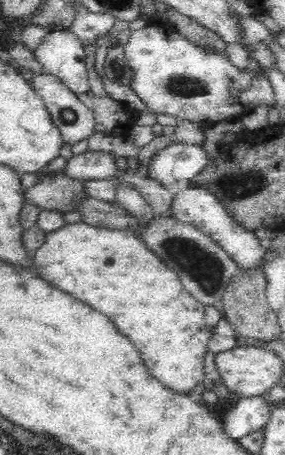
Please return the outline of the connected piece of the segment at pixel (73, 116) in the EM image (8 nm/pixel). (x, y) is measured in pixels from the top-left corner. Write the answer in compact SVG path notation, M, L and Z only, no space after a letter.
M50 73L34 75L30 82L45 101L46 109L60 128L65 143L74 146L82 139L88 139L95 130L93 111L78 98L77 93Z

